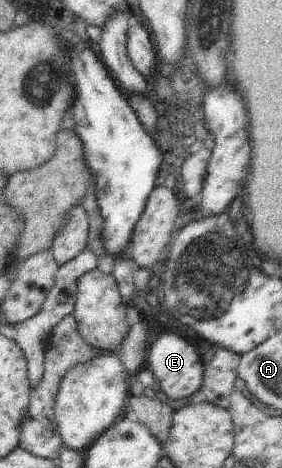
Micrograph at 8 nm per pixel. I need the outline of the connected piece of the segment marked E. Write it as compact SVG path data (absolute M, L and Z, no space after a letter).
M163 333L151 345L146 369L153 374L154 381L160 389L172 400L189 399L190 395L202 388L205 373L205 363L199 357L195 348L183 338L173 333Z

